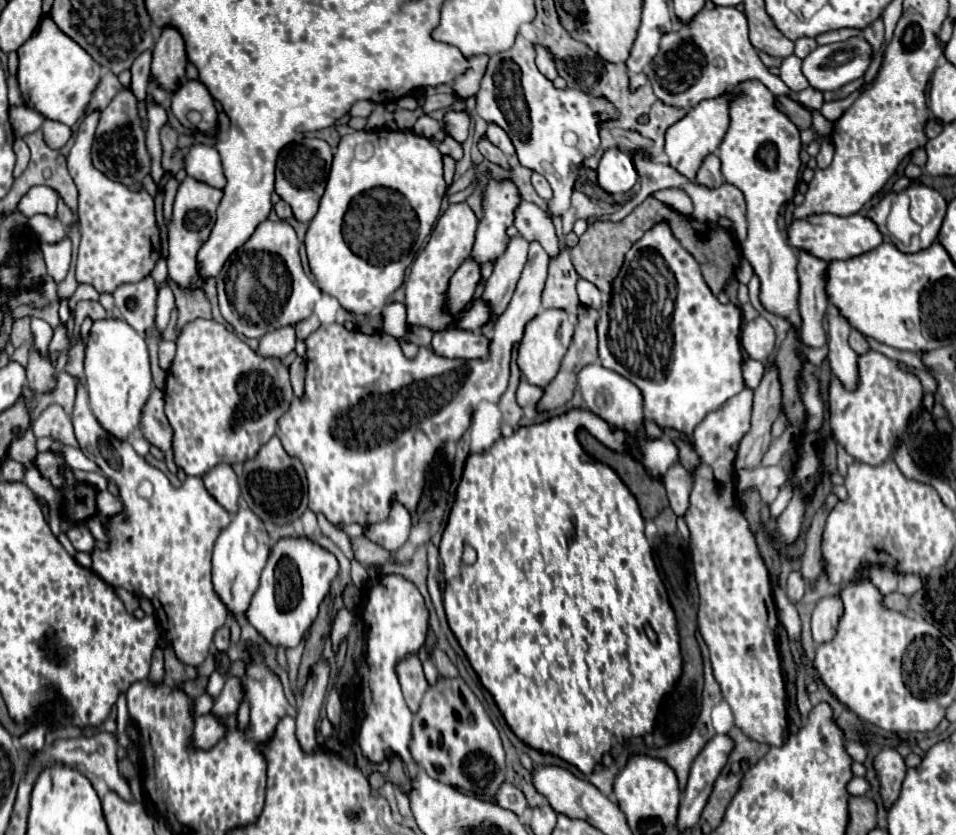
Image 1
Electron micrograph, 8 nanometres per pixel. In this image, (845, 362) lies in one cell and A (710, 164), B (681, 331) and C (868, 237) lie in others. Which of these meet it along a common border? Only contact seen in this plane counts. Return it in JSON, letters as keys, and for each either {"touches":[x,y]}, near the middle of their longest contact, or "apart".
{"A":"apart","B":"apart","C":"apart"}

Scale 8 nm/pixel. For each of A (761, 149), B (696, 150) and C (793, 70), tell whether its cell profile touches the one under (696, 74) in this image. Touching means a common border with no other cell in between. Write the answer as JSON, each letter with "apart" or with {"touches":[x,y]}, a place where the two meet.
{"A":{"touches":[759,81]},"B":{"touches":[707,98]},"C":{"touches":[786,85]}}

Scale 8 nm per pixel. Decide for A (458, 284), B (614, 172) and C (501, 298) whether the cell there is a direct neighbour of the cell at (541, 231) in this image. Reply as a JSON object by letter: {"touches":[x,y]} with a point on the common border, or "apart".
{"A":"apart","B":"apart","C":{"touches":[524,237]}}

